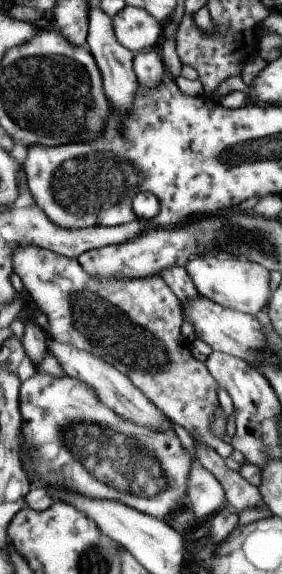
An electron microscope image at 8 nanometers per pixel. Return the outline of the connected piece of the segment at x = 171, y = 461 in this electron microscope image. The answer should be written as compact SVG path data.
M41 370L36 371L34 375L29 377L21 384L21 410L23 418L24 438L28 442L26 446L26 456L30 456L30 462L23 462L23 467L25 468L26 474L32 480L34 485L41 483L45 487L50 488L62 488L66 490L68 494L82 494L86 498L98 498L98 500L118 500L118 502L124 502L128 504L130 508L140 510L144 514L160 518L160 520L165 520L168 516L184 510L188 504L186 504L186 498L188 498L188 476L194 468L194 464L197 462L192 459L192 454L184 448L184 444L180 442L178 434L168 430L168 432L158 432L154 428L148 428L148 426L138 426L137 424L132 424L129 420L124 420L121 416L118 416L112 408L106 406L104 402L98 398L98 392L88 386L86 382L78 380L78 378L72 378L71 376L64 375L62 378L54 378L50 374L44 373Z

